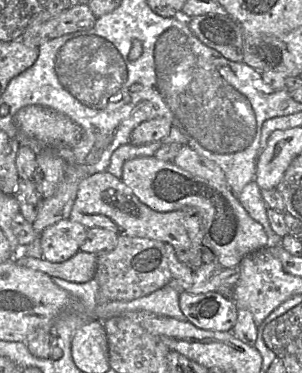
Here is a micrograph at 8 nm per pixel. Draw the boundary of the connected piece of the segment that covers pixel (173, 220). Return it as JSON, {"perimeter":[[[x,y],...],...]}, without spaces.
{"perimeter":[[[105,170],[81,180],[69,218],[87,229],[101,227],[113,230],[118,235],[148,238],[169,244],[175,250],[179,261],[189,267],[199,267],[203,264],[204,246],[194,245],[183,226],[183,216],[195,213],[197,212],[193,208],[168,212],[154,211],[143,204],[121,179]]]}

